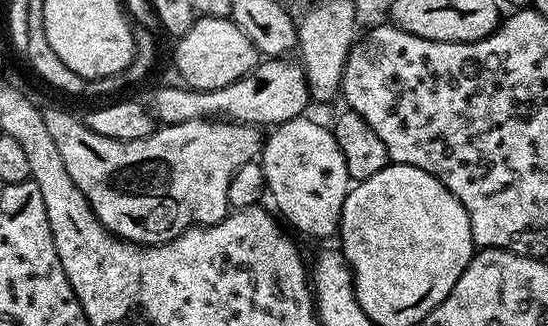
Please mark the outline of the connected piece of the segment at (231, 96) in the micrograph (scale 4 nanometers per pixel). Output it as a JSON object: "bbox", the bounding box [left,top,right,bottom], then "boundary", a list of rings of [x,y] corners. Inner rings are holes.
{"bbox":[149,57,312,128],"boundary":[[[290,57],[267,58],[260,61],[241,80],[229,84],[225,88],[216,90],[193,90],[186,85],[163,86],[149,101],[150,109],[153,111],[156,119],[160,123],[170,124],[172,122],[184,122],[194,118],[209,118],[212,120],[230,120],[233,122],[245,122],[248,126],[257,126],[260,128],[274,128],[288,122],[294,118],[300,117],[307,106],[307,102],[312,101],[311,90],[307,86],[307,75],[304,73],[302,65],[298,61],[290,62]]]}

